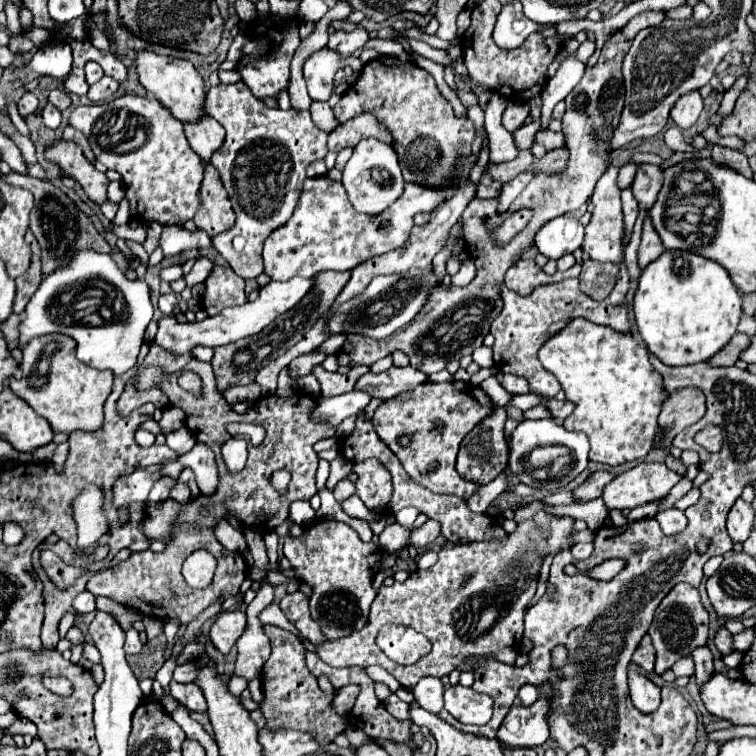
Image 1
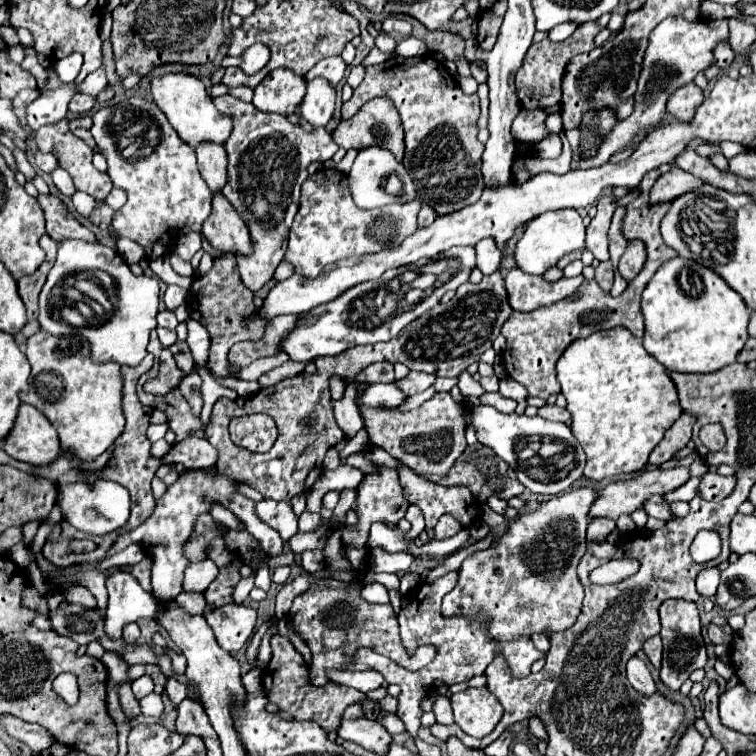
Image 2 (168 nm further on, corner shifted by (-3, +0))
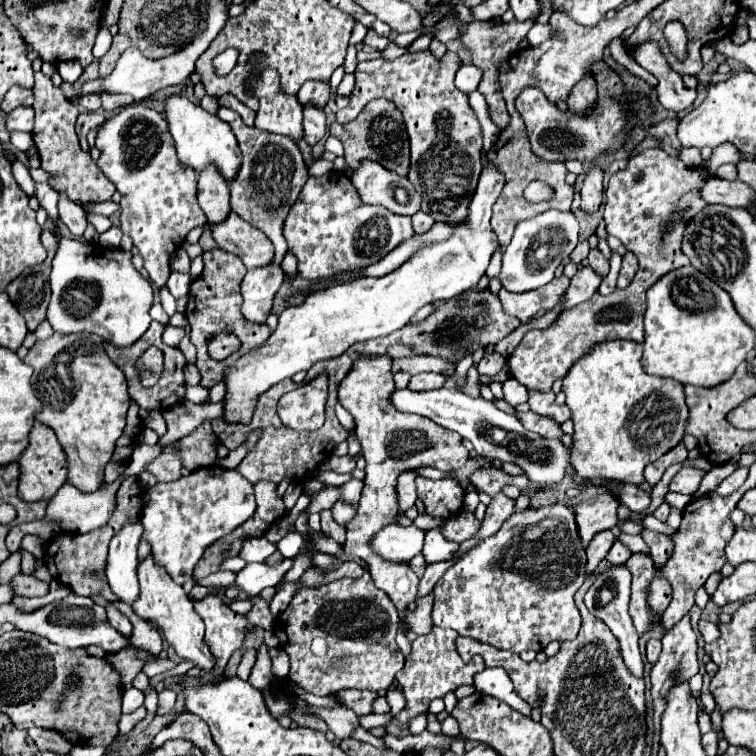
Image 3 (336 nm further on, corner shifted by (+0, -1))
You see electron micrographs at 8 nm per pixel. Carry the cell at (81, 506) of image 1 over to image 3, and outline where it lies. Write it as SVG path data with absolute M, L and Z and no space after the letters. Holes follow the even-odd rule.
M120 481L102 485L98 491L84 493L78 487L64 483L49 501L46 517L57 521L62 531L85 534L104 527L116 511L116 491Z

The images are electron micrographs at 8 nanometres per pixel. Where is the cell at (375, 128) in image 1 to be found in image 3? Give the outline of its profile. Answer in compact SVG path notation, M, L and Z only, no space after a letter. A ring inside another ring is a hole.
M380 97L380 99L372 99L362 111L360 115L350 121L350 123L332 123L330 125L330 135L338 137L344 145L344 157L346 157L346 165L348 167L358 167L360 159L374 159L380 165L384 165L390 171L396 171L398 175L406 175L408 167L410 167L410 149L408 149L408 135L406 135L406 127L402 121L402 115L398 111L398 107Z

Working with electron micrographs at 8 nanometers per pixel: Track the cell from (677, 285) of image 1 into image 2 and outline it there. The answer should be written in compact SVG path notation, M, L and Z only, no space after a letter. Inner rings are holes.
M681 256L665 262L665 266L657 270L657 274L643 290L641 308L645 316L643 346L669 372L687 372L687 374L717 372L737 360L739 352L743 350L749 338L747 324L751 318L751 310L745 306L743 298L733 288L729 288L727 282L713 270Z

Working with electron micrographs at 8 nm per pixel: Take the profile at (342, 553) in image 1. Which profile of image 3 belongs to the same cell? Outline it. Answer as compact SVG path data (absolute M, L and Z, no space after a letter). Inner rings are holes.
M402 473L396 483L396 495L398 495L398 509L404 513L416 503L416 487L414 487L414 473Z

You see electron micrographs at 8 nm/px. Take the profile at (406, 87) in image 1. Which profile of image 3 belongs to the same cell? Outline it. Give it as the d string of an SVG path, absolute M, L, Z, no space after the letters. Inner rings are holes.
M418 51L418 53L406 53L394 61L372 59L372 61L360 61L356 65L354 77L356 87L350 95L348 107L340 109L336 113L338 123L346 123L358 117L358 113L364 109L364 105L376 97L386 97L396 103L396 107L402 111L404 125L410 139L410 171L408 179L414 185L414 189L422 195L422 211L432 215L434 221L462 221L466 217L470 199L474 197L478 177L482 171L482 133L480 125L476 121L476 115L472 107L468 105L468 95L458 91L454 87L454 75L460 67L460 59L456 53L446 53L442 61L436 61L430 51Z

